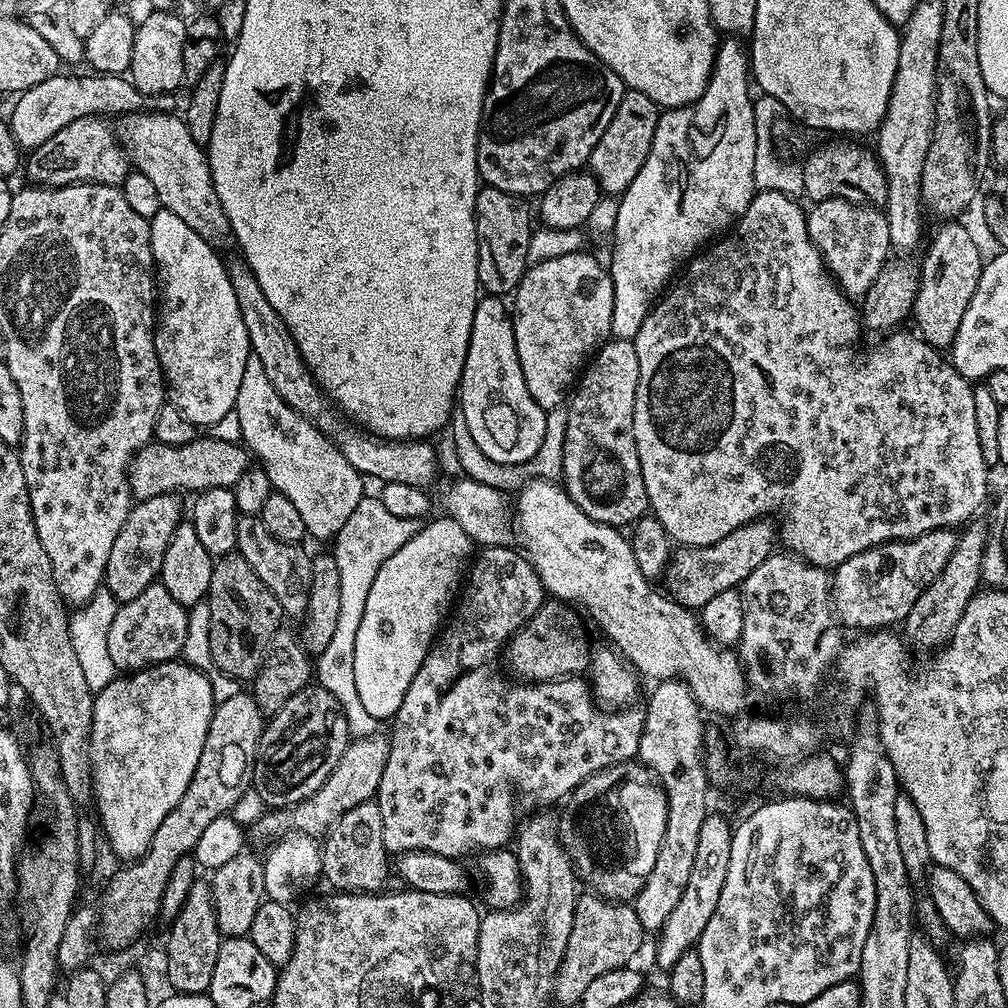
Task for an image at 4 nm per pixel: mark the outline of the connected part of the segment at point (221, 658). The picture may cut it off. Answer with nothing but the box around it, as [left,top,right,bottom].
[206,551,282,682]

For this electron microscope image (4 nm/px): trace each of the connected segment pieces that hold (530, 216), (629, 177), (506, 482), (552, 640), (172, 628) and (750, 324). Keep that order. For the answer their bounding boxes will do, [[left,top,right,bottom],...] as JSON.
[[476,186,534,298],[587,91,661,197],[448,407,567,492],[502,598,590,682],[106,582,188,674],[634,191,990,570]]

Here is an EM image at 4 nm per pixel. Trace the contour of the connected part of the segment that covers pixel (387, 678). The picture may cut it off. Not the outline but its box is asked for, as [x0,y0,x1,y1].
[354,517,474,722]

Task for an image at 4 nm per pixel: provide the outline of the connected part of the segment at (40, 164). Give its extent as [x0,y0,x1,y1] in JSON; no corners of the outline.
[26,115,130,188]

